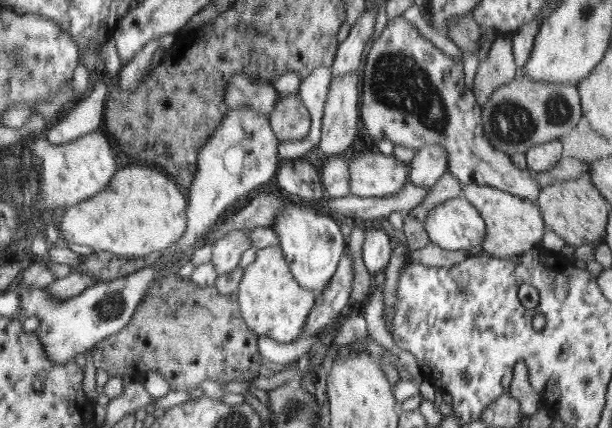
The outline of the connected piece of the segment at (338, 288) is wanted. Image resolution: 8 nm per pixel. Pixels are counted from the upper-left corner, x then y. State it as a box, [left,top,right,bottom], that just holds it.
[303,256,353,337]

